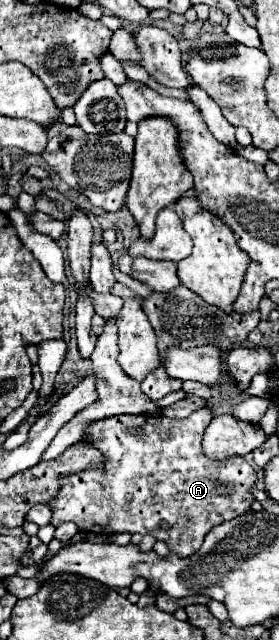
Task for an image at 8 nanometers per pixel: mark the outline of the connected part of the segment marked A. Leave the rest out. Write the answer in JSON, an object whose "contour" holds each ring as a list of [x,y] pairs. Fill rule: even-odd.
{"contour":[[[199,408],[199,410],[195,410],[195,412],[193,412],[189,418],[185,418],[185,420],[171,420],[171,418],[165,418],[165,416],[133,416],[133,414],[119,414],[119,416],[109,416],[109,418],[103,418],[103,420],[91,422],[91,424],[85,428],[81,440],[91,442],[91,444],[101,452],[101,456],[103,456],[103,468],[99,470],[97,466],[89,466],[89,468],[85,468],[85,470],[79,472],[79,474],[69,474],[69,476],[65,476],[65,480],[61,482],[59,494],[47,502],[47,506],[53,510],[51,524],[53,524],[53,526],[59,526],[59,524],[63,524],[63,522],[75,522],[81,532],[97,532],[97,534],[105,534],[105,536],[115,534],[115,532],[155,534],[157,540],[165,540],[165,542],[171,546],[171,550],[175,550],[175,552],[181,554],[181,556],[187,556],[187,554],[197,552],[199,546],[201,546],[201,542],[203,542],[203,538],[205,538],[205,534],[207,534],[213,526],[219,526],[219,524],[223,524],[225,520],[233,520],[233,518],[237,518],[237,516],[241,516],[241,514],[245,514],[245,512],[251,510],[253,498],[251,498],[249,488],[251,488],[251,486],[255,484],[255,480],[257,480],[255,468],[253,468],[251,464],[247,464],[245,458],[233,456],[229,462],[215,462],[215,460],[211,460],[211,458],[207,458],[207,456],[203,454],[203,450],[201,450],[201,436],[203,436],[207,424],[211,422],[211,418],[213,418],[213,416],[209,414],[207,408]],[[161,522],[167,522],[169,528],[167,528],[167,530],[161,530]]]}

